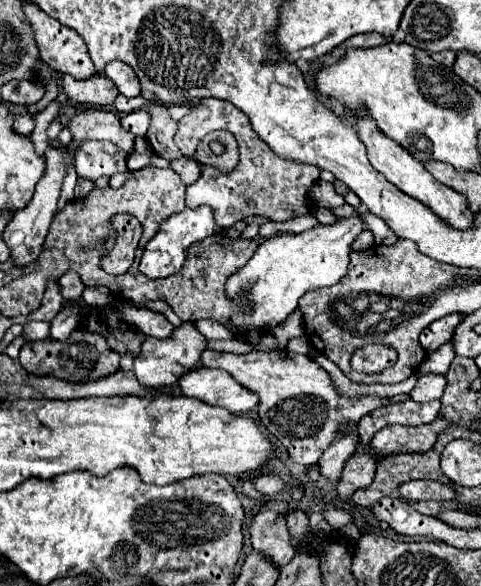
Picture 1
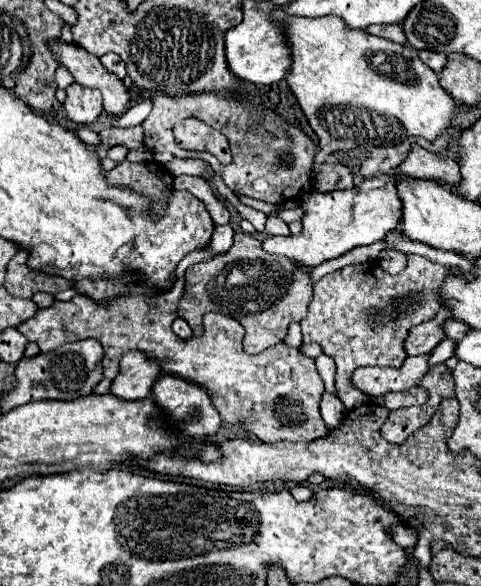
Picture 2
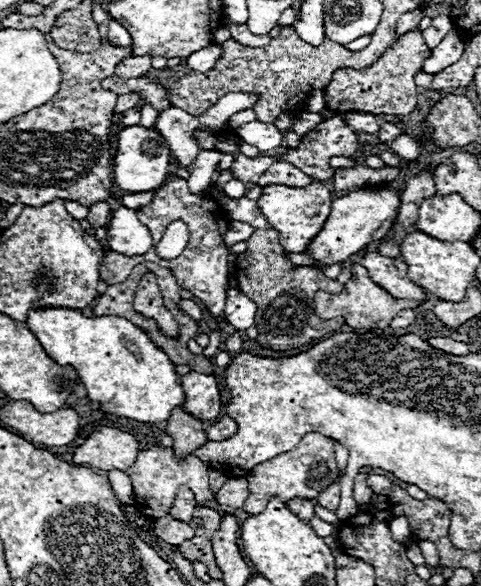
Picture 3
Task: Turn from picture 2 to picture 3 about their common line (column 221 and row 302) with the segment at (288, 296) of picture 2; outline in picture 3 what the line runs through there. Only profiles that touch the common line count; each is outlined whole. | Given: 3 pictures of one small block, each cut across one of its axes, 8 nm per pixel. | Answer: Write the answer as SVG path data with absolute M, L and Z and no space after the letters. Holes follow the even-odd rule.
M274 228L256 230L246 244L248 248L237 256L234 277L238 281L240 292L258 304L254 324L258 326L260 334L270 336L272 342L278 344L280 348L282 346L298 348L330 332L336 332L340 326L344 326L342 316L332 318L332 320L320 320L314 314L314 294L318 290L338 294L344 290L344 284L340 284L338 280L326 278L320 270L312 266L296 268L286 258L286 252L280 246L280 238Z

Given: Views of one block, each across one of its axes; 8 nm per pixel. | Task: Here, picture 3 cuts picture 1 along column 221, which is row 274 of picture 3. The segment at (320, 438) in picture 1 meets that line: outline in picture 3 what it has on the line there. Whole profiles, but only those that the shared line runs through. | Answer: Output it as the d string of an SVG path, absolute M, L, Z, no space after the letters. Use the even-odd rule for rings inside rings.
M352 264L350 270L352 270L352 278L346 282L344 292L340 292L340 294L316 292L314 312L320 320L344 316L346 324L352 326L352 328L386 328L390 324L390 320L394 318L394 314L398 314L400 310L410 310L410 308L418 306L414 300L392 298L388 292L384 292L384 288L380 288L378 284L372 282L372 278L370 278L370 274L364 266Z

